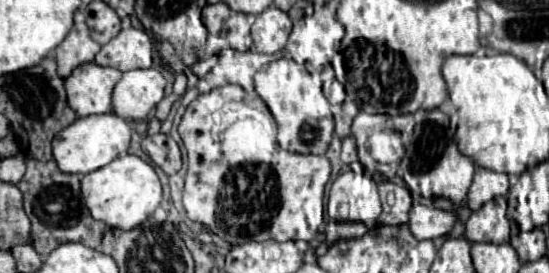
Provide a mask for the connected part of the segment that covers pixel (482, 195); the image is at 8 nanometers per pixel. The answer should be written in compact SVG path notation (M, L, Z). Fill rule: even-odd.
M477 167L473 175L473 183L469 187L467 205L471 211L477 211L483 203L491 201L493 197L507 195L507 191L509 191L509 179L505 173L495 173L495 171Z

